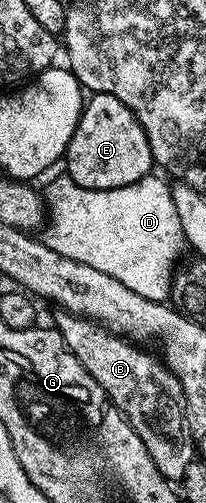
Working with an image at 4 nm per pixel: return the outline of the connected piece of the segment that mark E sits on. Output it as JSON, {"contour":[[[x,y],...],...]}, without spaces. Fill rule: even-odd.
{"contour":[[[90,93],[85,98],[82,114],[72,129],[72,139],[66,148],[65,172],[80,187],[111,189],[136,183],[136,179],[151,176],[155,168],[154,156],[144,135],[144,127],[136,115],[116,95]]]}

